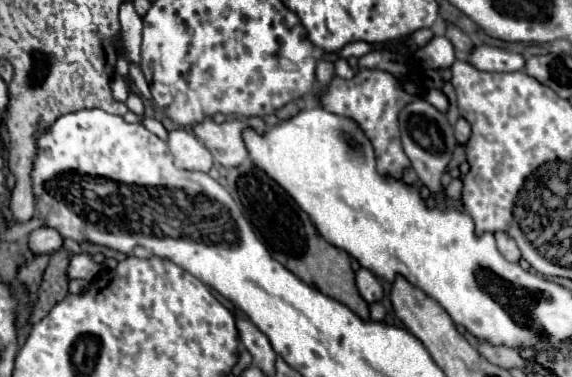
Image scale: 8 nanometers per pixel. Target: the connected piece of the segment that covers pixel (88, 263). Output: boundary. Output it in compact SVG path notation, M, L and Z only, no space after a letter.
M83 252L83 254L77 254L71 258L67 274L69 274L69 278L83 278L83 280L91 282L99 274L99 270L101 270L101 266L93 260L93 256Z

